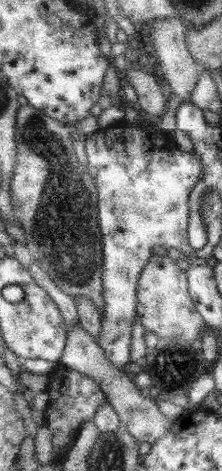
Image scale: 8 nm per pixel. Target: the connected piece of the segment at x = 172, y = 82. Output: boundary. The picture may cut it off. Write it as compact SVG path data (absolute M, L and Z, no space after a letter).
M179 16L173 18L155 18L151 22L154 30L149 36L155 47L155 58L158 62L158 76L161 81L165 81L169 88L169 93L176 95L179 100L190 102L192 92L197 87L201 66L191 58L191 51L185 42L185 32L187 28Z

